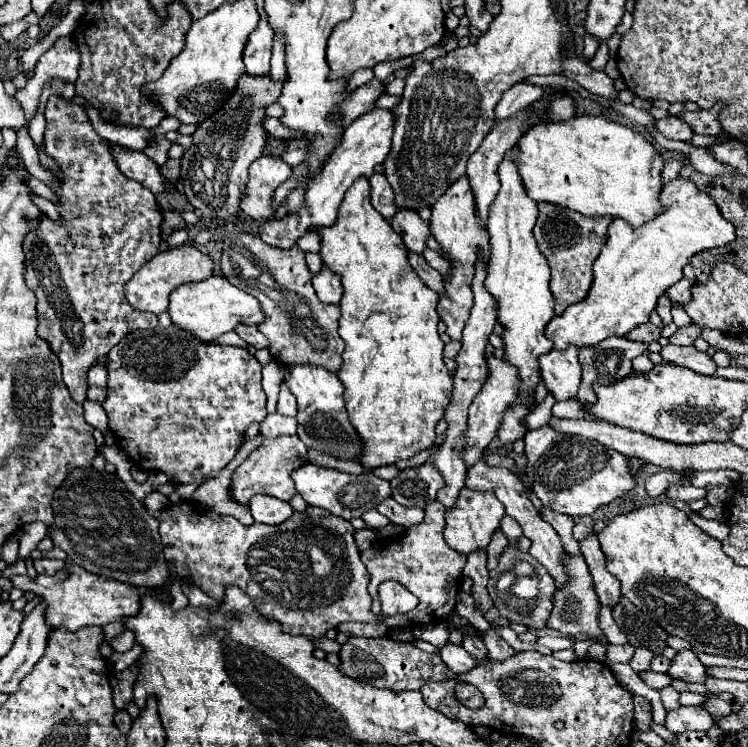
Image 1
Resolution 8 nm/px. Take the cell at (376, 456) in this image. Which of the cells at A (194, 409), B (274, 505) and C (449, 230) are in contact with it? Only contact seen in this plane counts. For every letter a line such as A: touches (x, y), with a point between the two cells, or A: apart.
A: apart
B: apart
C: touches (436, 308)

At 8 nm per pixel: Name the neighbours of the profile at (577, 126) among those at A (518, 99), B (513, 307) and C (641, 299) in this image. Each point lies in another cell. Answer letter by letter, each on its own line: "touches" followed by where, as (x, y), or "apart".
A: apart
B: touches (521, 176)
C: touches (650, 219)

